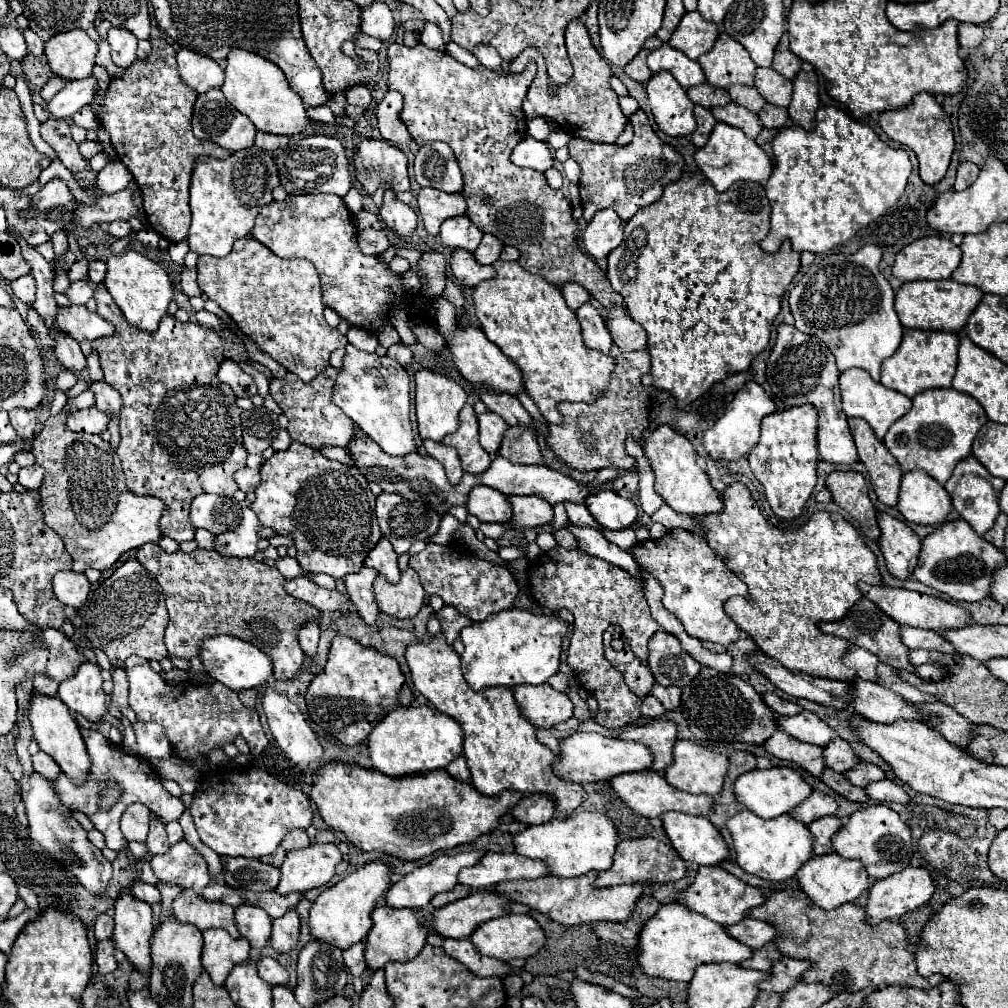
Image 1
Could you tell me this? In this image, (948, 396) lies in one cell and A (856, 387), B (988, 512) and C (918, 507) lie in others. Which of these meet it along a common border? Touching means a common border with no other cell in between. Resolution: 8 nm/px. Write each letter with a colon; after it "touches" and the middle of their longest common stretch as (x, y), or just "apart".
A: touches (898, 419)
B: touches (955, 468)
C: touches (926, 474)

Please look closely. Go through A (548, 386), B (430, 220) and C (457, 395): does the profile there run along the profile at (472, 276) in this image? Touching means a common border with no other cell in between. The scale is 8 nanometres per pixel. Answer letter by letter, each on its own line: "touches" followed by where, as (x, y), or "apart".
A: touches (487, 279)
B: apart
C: apart

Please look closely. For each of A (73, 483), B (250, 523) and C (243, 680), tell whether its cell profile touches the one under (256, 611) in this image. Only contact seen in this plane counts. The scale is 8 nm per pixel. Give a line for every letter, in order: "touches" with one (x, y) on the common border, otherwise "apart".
A: touches (147, 543)
B: touches (233, 556)
C: touches (243, 641)

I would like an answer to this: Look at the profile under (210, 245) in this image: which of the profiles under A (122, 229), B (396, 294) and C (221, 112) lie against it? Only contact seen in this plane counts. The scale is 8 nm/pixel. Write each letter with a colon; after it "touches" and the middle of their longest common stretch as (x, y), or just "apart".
A: apart
B: touches (257, 215)
C: touches (243, 148)

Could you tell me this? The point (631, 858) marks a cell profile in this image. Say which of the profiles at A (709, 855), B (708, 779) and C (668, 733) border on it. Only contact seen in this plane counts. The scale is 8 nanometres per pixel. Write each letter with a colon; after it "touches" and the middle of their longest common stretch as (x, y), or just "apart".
A: touches (676, 851)
B: apart
C: apart

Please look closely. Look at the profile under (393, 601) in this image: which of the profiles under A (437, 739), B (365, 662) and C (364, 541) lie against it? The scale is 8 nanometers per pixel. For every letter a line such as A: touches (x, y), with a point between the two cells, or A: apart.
A: apart
B: apart
C: apart

